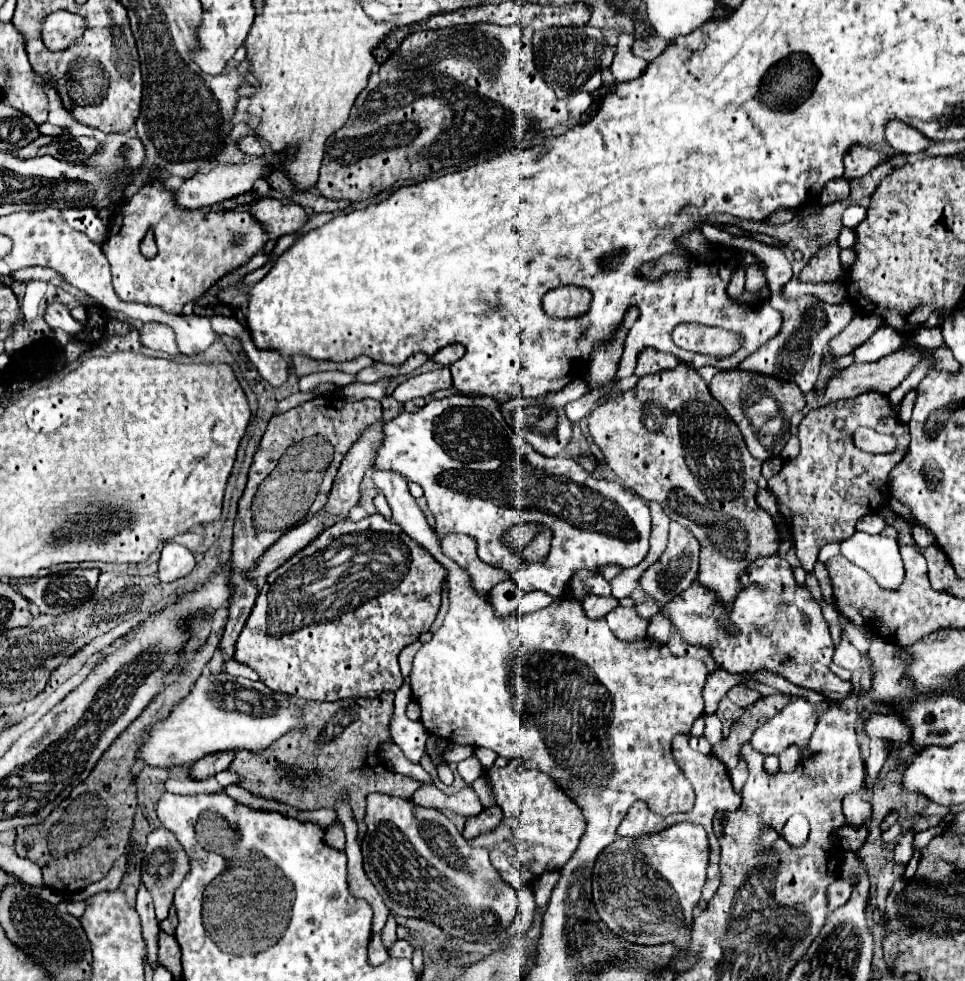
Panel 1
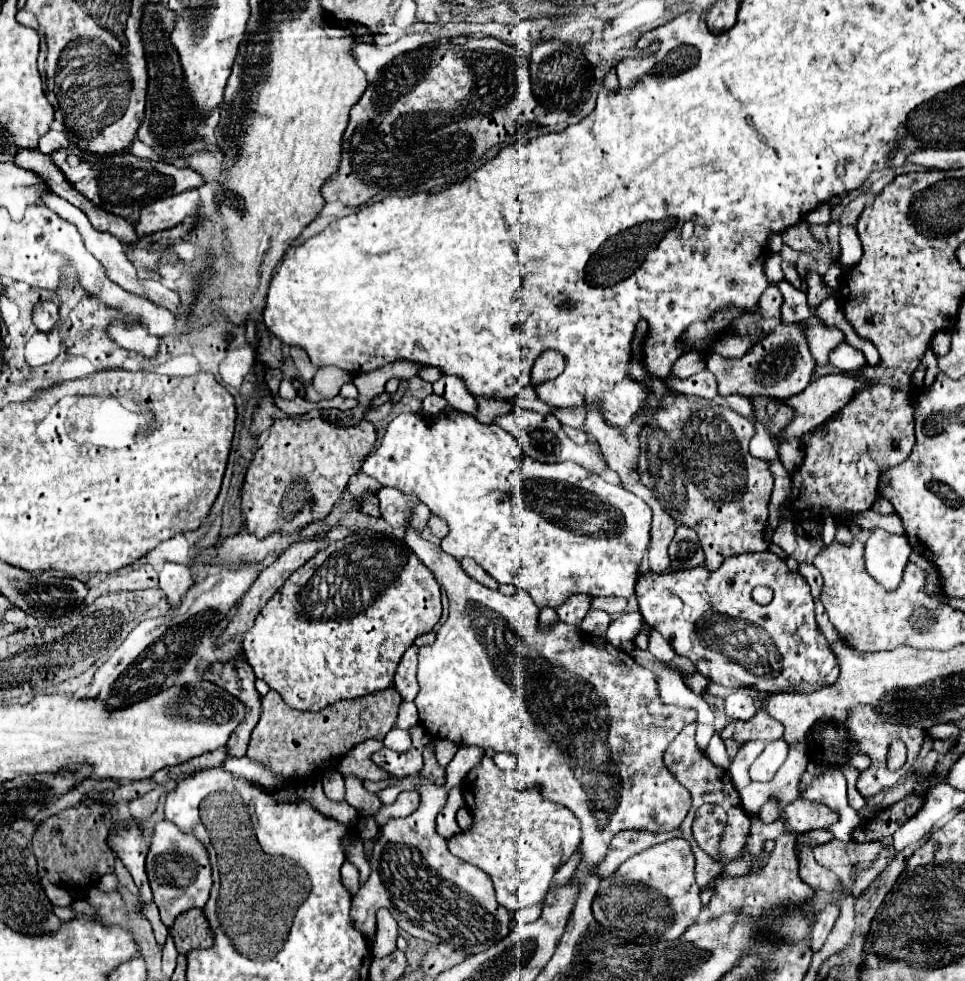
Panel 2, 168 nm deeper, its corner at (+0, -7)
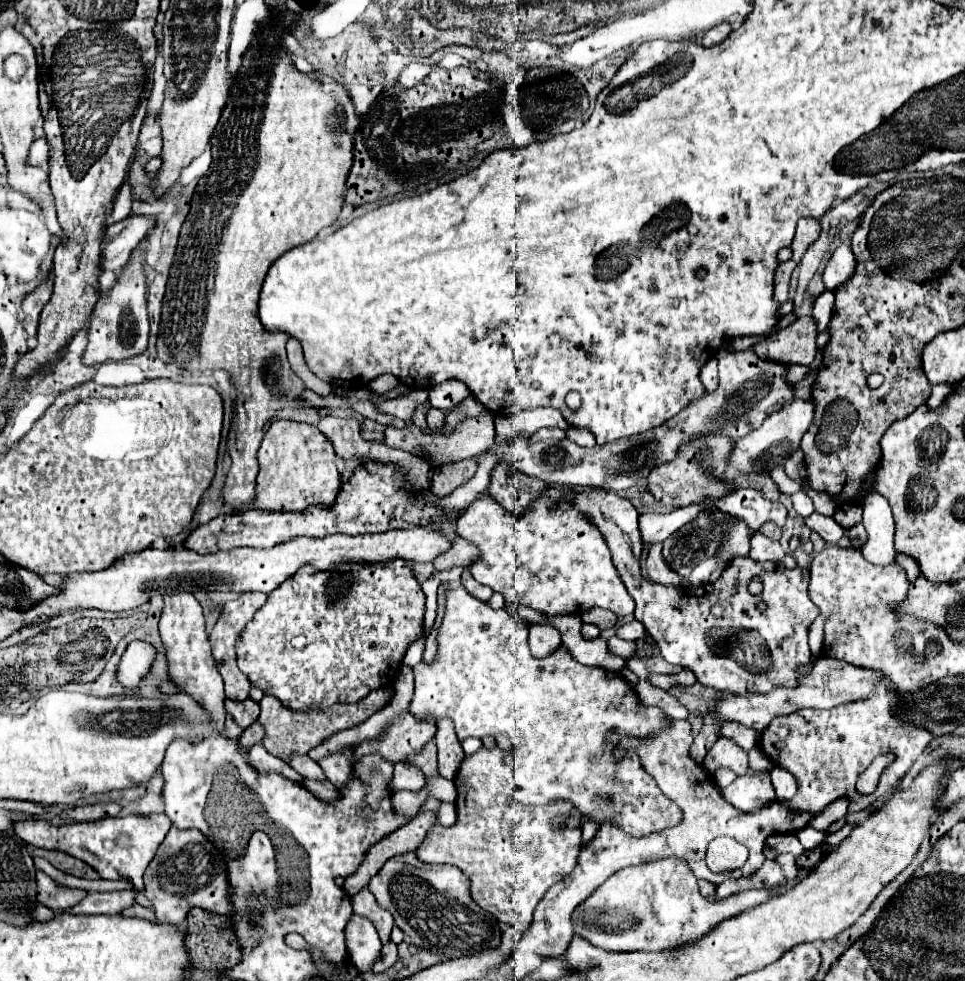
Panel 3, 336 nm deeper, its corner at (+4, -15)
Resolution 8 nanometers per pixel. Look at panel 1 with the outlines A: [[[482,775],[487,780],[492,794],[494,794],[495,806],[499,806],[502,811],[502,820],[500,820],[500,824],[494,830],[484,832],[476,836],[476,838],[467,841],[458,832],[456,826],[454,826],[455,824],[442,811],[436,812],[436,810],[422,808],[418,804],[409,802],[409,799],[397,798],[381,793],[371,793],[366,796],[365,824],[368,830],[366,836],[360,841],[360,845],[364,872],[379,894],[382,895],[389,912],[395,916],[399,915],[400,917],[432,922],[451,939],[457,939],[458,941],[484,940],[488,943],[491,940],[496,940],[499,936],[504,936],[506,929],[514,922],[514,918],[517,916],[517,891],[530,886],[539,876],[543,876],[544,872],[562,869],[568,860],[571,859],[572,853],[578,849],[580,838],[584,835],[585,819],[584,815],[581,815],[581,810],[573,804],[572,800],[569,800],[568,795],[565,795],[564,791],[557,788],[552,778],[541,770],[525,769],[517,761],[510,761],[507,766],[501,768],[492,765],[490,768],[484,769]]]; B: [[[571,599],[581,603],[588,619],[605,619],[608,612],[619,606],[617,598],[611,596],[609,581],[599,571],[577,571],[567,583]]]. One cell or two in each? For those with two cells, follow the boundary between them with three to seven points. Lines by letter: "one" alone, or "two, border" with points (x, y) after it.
A: two, border (468, 841), (472, 847), (483, 848), (499, 876), (517, 890)
B: two, border (610, 596), (588, 594), (579, 601)

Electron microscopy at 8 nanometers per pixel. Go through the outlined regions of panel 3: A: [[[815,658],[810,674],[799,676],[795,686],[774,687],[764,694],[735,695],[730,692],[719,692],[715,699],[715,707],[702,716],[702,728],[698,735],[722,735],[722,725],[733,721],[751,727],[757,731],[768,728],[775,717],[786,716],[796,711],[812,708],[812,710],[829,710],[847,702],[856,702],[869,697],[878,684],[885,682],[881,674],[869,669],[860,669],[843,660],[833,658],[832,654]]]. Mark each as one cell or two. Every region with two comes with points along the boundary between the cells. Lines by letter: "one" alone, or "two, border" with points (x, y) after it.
A: one

